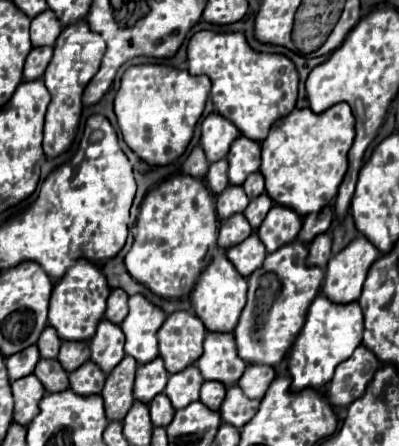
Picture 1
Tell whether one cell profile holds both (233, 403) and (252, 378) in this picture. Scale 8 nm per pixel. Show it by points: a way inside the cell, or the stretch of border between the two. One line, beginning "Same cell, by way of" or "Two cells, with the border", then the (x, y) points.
Two cells, with the border (237, 384), (242, 389), (242, 392), (244, 392), (244, 394), (248, 396), (248, 398), (261, 400)

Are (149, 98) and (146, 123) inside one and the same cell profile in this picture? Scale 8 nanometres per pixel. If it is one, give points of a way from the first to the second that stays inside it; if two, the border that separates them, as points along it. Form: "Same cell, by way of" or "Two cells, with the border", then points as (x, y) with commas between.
Same cell, by way of (149, 111)

